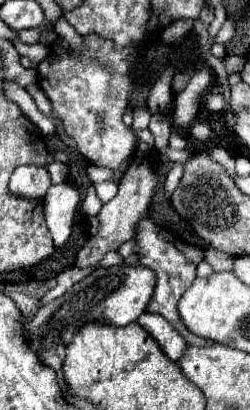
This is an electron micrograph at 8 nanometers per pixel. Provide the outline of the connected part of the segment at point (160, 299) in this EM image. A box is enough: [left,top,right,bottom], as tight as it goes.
[135,218,217,346]

